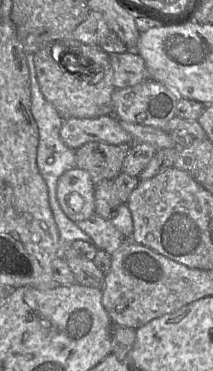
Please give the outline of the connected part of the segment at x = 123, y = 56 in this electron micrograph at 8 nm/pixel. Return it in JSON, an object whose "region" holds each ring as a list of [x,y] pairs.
{"region":[[[135,50],[110,54],[110,63],[115,89],[134,86],[150,79],[145,61]]]}

